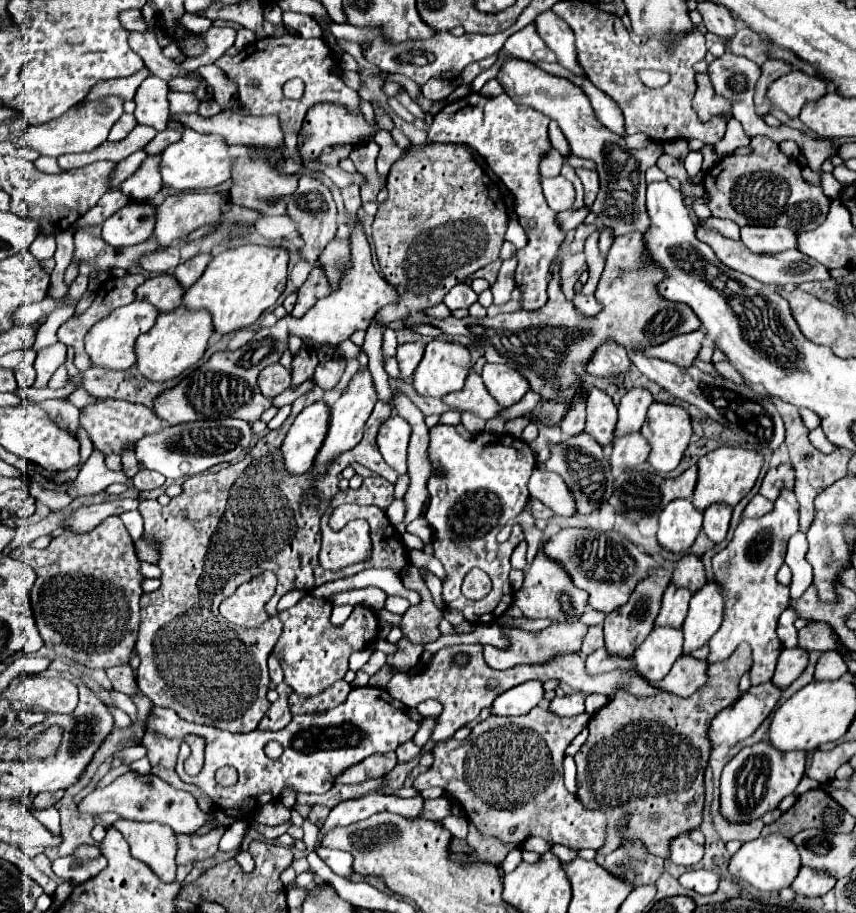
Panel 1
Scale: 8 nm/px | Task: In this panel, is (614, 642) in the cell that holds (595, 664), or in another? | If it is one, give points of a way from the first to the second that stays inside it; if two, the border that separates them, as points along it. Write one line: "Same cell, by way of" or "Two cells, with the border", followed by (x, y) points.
Two cells, with the border (604, 647), (610, 653), (610, 656), (620, 658), (632, 658)

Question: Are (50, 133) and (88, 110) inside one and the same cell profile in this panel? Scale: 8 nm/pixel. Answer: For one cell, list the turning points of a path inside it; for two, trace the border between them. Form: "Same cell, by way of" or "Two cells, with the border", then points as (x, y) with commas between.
Same cell, by way of (74, 131)

